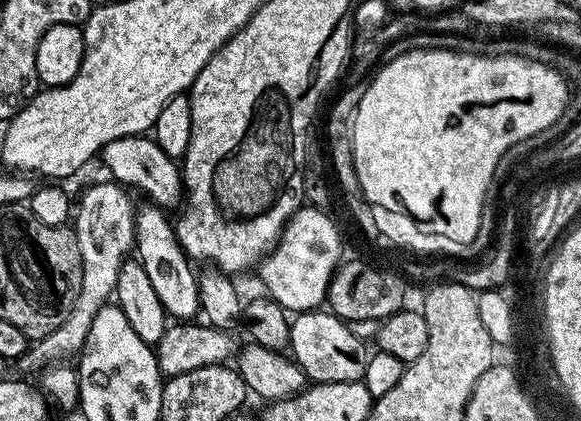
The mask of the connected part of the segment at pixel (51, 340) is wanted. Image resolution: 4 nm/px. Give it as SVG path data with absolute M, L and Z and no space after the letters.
M114 181L99 182L96 186L91 186L83 194L83 199L78 199L77 209L73 214L73 229L77 236L77 248L81 248L81 292L77 292L77 304L73 304L73 313L49 336L32 341L28 345L26 352L17 359L17 366L20 366L25 373L34 375L42 372L52 364L62 363L67 357L78 355L85 344L85 336L89 336L89 328L93 328L93 316L101 307L108 305L112 301L117 284L117 276L121 272L123 263L128 261L135 245L135 212L136 203L131 203L131 198L124 187Z

